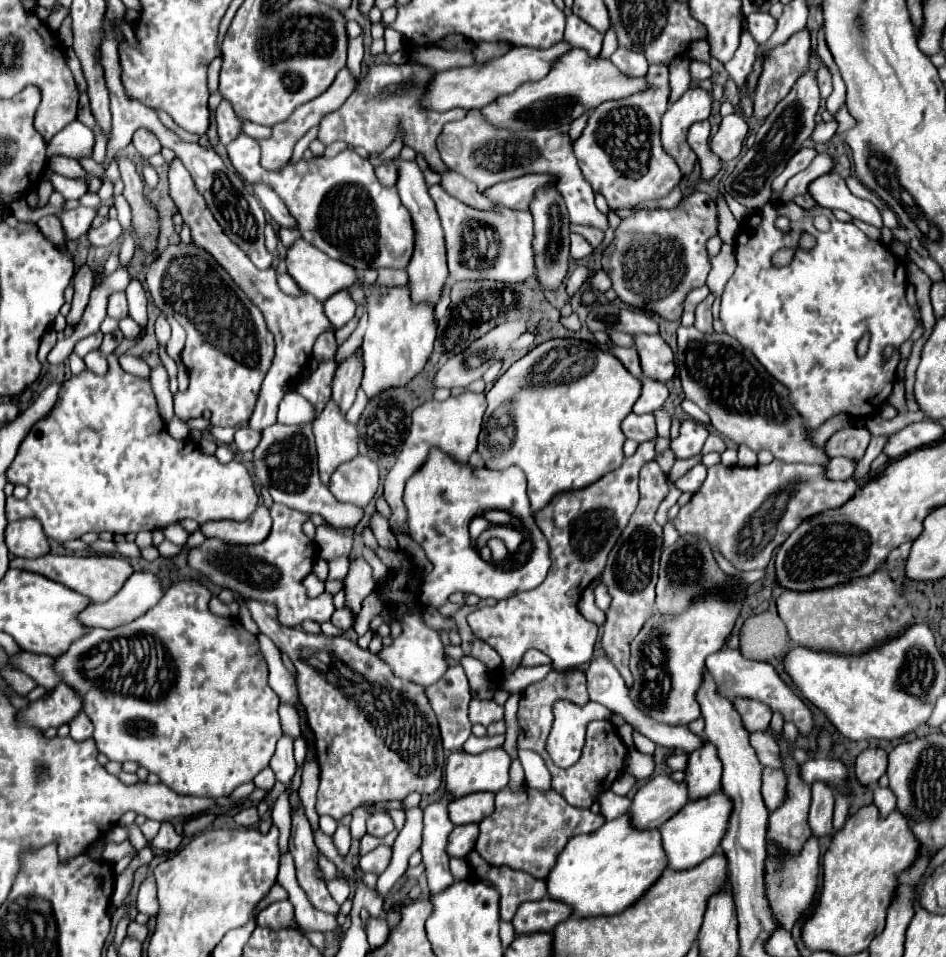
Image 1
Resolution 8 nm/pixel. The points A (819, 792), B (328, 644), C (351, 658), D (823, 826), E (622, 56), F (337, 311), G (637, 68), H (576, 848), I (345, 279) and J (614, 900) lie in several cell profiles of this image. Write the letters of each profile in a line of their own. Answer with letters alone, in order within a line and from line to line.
A D
B C
E G
F
H J
I

